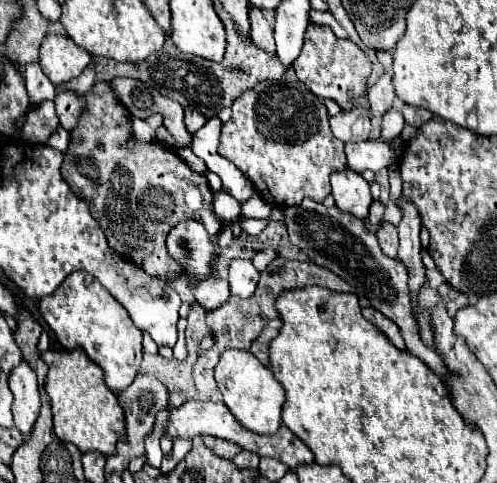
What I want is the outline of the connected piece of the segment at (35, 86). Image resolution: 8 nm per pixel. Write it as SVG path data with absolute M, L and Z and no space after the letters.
M38 60L24 66L24 80L26 80L26 90L30 96L30 102L40 104L42 100L54 100L56 86L50 84L50 80L42 72L42 66L38 64Z

